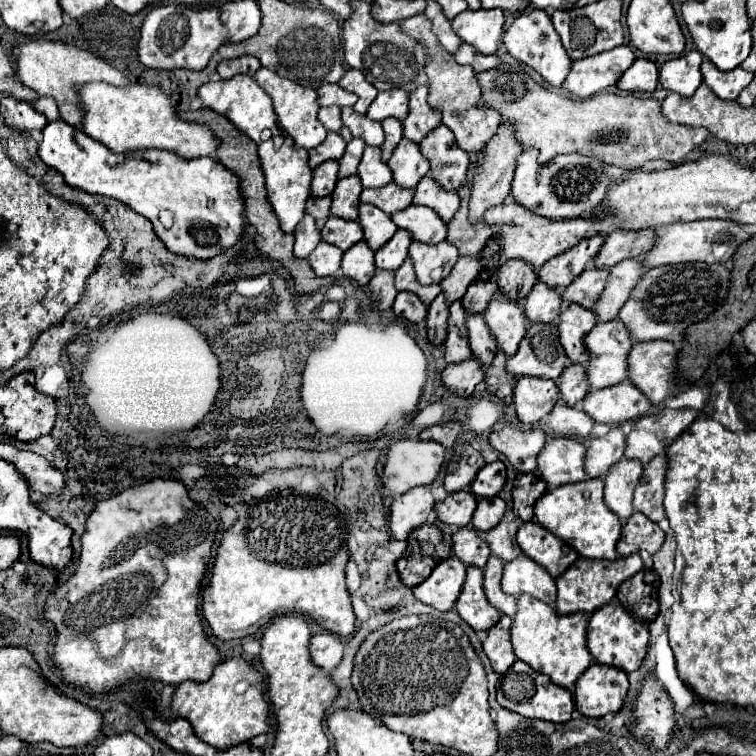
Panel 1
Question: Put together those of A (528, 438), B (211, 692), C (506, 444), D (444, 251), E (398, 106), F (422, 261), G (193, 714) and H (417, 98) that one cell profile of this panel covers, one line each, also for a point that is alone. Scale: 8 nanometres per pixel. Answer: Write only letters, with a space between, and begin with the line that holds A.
A C
B G
D F
E
H

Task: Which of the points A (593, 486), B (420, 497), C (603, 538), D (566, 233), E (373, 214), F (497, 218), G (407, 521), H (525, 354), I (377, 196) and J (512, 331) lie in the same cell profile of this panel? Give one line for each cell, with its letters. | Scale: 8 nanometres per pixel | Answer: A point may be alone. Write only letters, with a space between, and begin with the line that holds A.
A C
B G
D F
E
H
I
J

